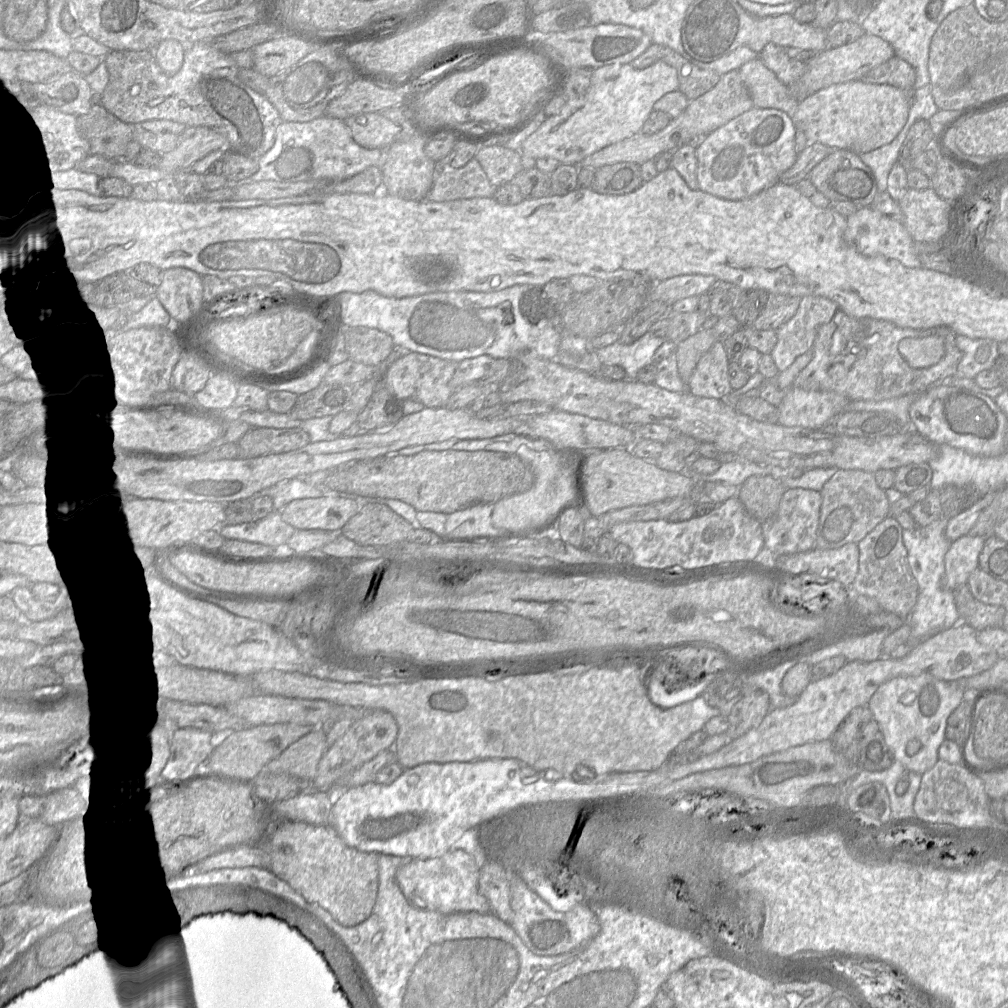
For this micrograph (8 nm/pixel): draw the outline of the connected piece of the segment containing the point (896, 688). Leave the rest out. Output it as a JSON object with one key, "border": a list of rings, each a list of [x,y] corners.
{"border":[[[922,673],[882,683],[867,706],[893,761],[899,761],[907,771],[923,774],[939,760],[938,749],[945,740],[947,719],[964,697],[964,688],[958,682],[947,682]]]}

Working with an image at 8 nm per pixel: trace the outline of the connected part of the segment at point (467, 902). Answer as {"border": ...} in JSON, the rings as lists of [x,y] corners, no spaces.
{"border":[[[462,848],[449,850],[429,859],[408,859],[396,873],[396,881],[408,902],[421,910],[450,914],[457,912],[491,913],[491,907],[478,887],[483,863]]]}

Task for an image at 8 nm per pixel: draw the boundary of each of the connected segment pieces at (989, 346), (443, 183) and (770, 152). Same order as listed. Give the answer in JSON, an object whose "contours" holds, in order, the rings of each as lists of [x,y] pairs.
{"contours":[[[[956,335],[955,343],[962,353],[956,377],[973,379],[979,372],[991,369],[999,356],[998,342],[992,339]]],[[[472,158],[460,168],[441,172],[433,177],[424,199],[443,202],[462,198],[491,198],[493,187],[497,186],[489,183],[478,162]]],[[[753,107],[717,128],[696,143],[697,182],[699,190],[725,200],[742,200],[779,183],[780,176],[790,169],[796,158],[796,128],[789,115],[778,109]]]]}

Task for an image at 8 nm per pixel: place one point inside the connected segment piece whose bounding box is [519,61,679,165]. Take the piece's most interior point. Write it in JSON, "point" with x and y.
{"point":[619,99]}

